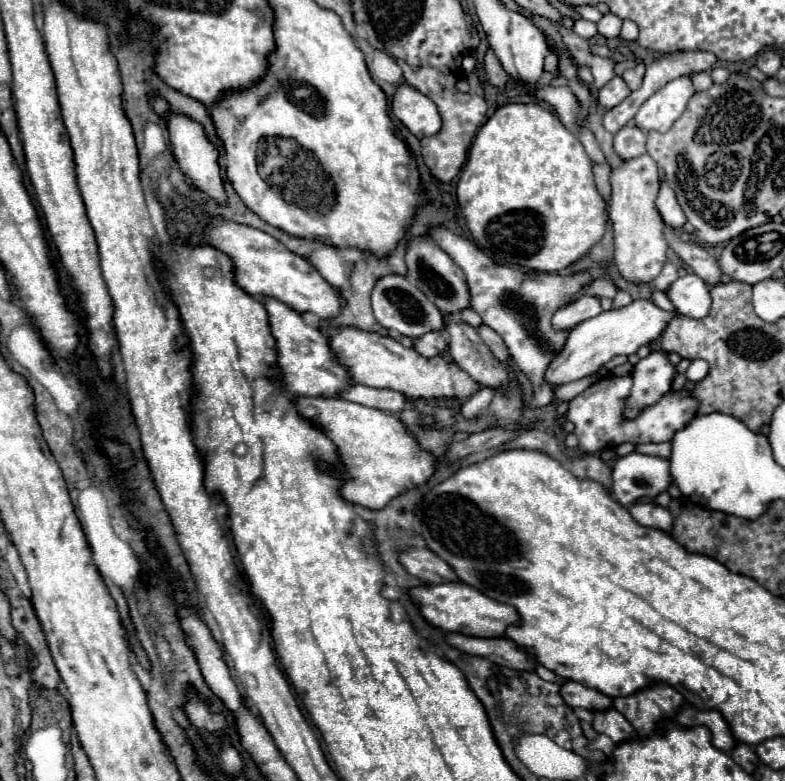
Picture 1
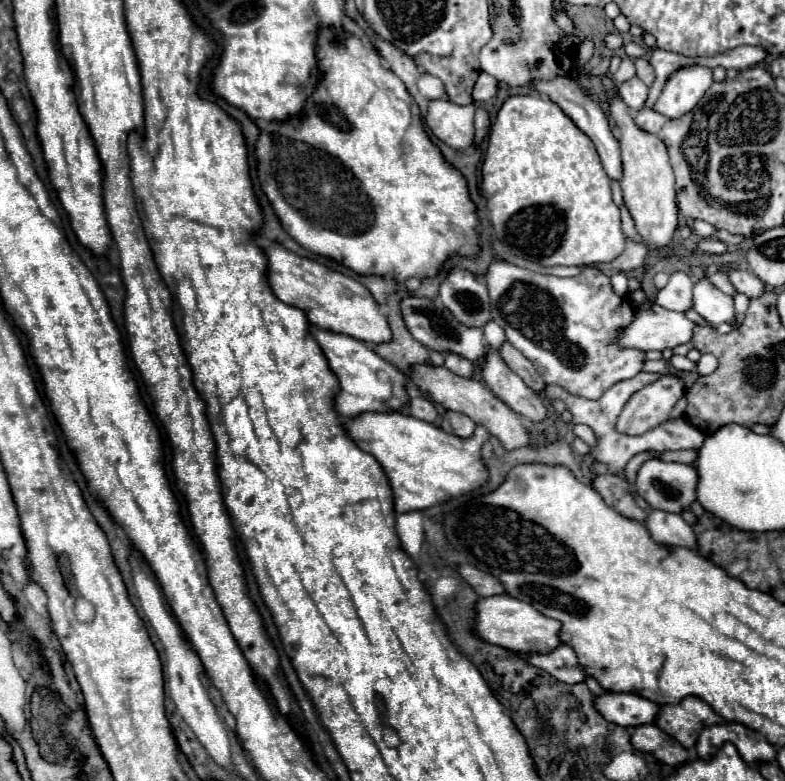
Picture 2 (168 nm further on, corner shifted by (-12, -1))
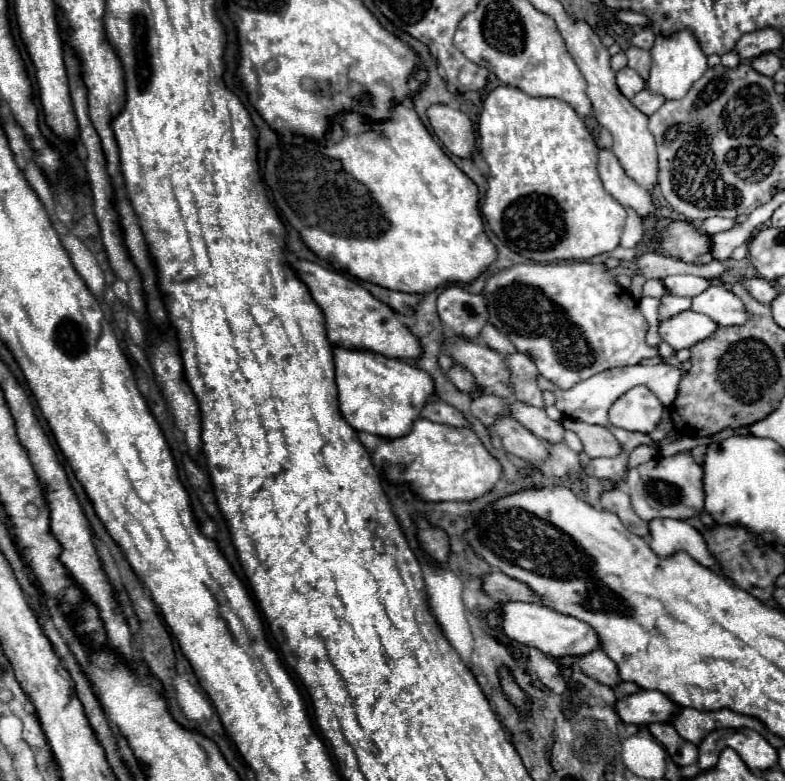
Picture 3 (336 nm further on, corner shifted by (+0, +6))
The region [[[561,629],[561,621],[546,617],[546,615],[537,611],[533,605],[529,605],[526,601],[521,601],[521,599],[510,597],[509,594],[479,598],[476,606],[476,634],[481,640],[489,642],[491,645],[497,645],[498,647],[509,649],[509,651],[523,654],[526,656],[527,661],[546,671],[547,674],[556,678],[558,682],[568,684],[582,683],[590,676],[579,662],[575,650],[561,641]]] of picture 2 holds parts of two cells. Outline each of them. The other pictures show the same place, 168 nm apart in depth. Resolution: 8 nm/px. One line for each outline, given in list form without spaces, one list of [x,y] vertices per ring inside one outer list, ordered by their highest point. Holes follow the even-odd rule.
[[[509,594],[479,598],[476,606],[476,634],[481,640],[527,655],[545,655],[564,645],[560,633],[561,621],[546,617],[526,601]]]
[[[561,645],[545,655],[527,655],[527,661],[553,676],[558,682],[576,684],[590,677],[570,645]]]

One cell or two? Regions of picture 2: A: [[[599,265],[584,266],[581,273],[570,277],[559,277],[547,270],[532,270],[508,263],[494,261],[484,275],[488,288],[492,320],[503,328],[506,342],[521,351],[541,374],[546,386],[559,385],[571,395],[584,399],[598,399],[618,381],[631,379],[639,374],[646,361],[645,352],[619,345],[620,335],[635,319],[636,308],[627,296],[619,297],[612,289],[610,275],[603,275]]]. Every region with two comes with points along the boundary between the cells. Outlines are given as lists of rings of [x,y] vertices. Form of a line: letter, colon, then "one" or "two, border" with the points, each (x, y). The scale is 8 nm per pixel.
A: one

